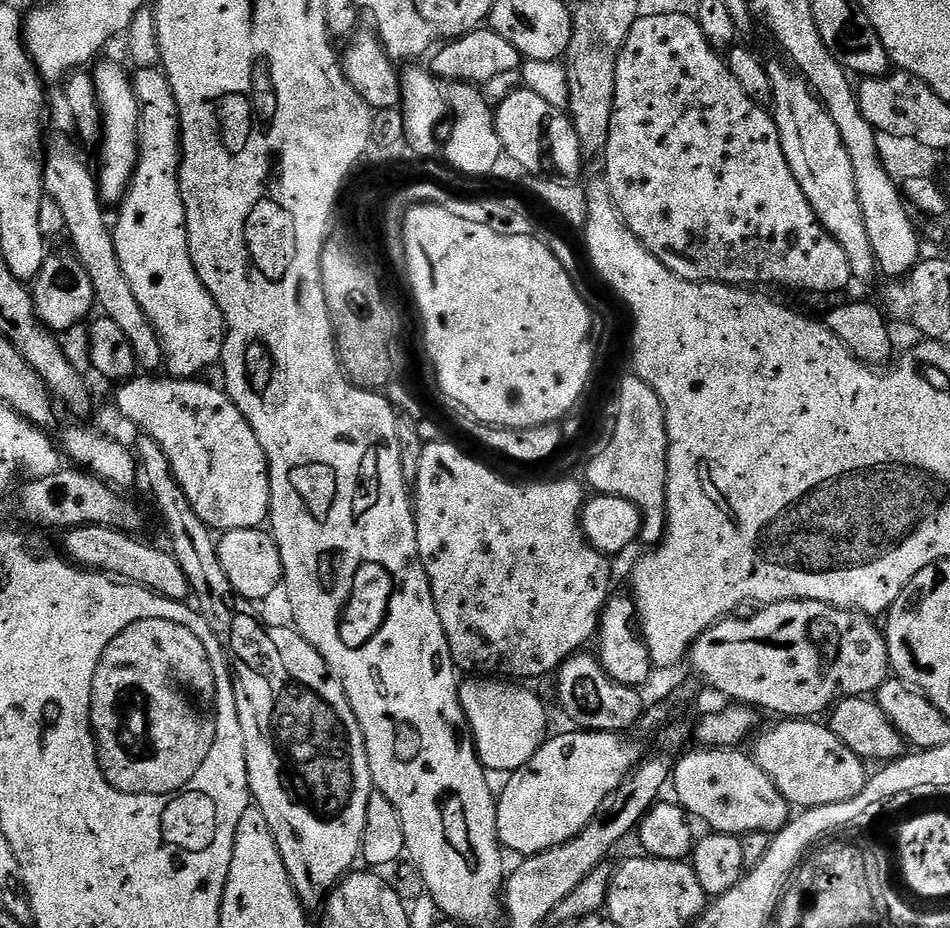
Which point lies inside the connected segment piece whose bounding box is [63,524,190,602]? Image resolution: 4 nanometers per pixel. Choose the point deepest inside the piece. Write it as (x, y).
(118, 554)

